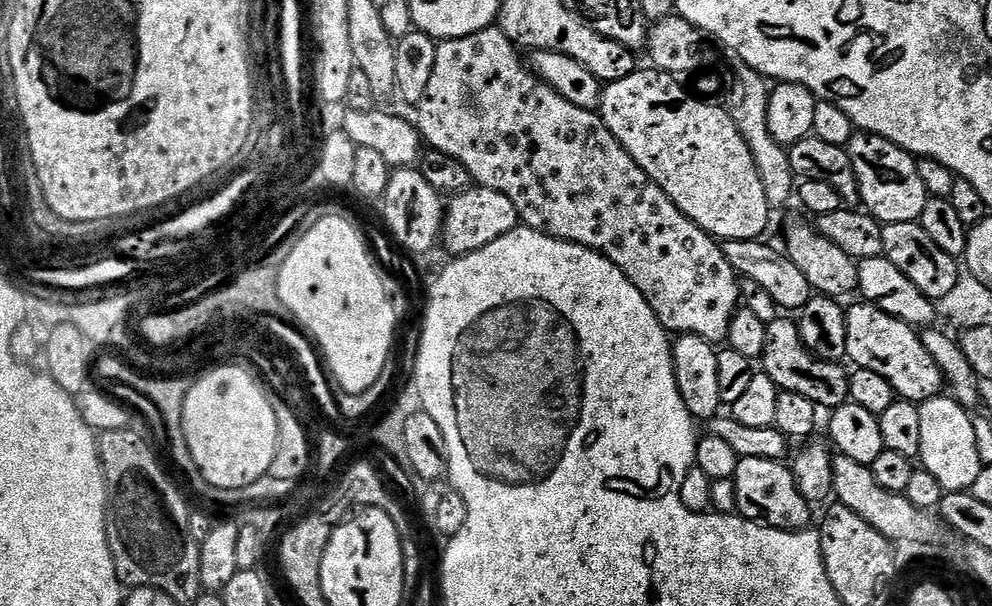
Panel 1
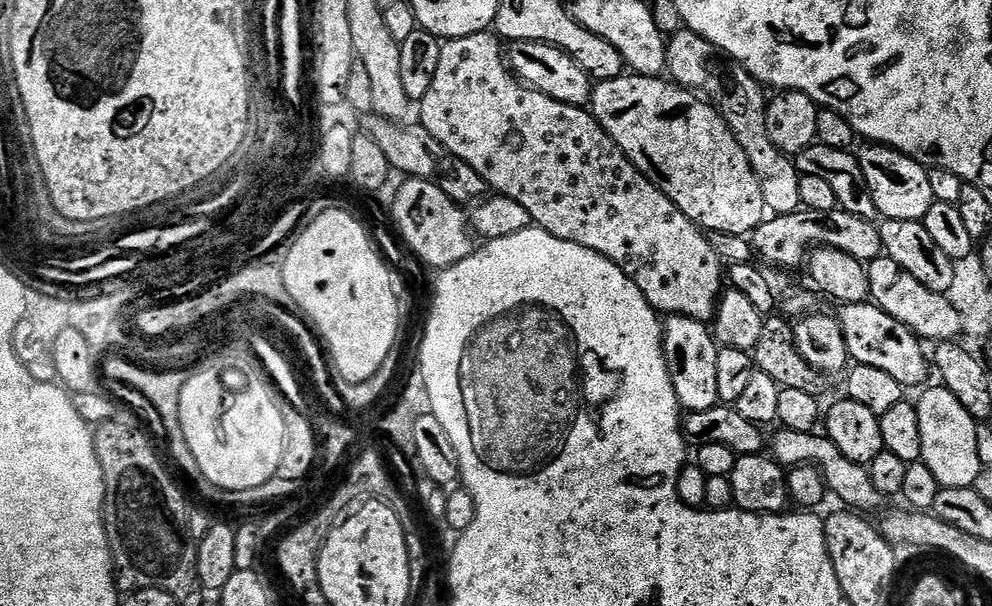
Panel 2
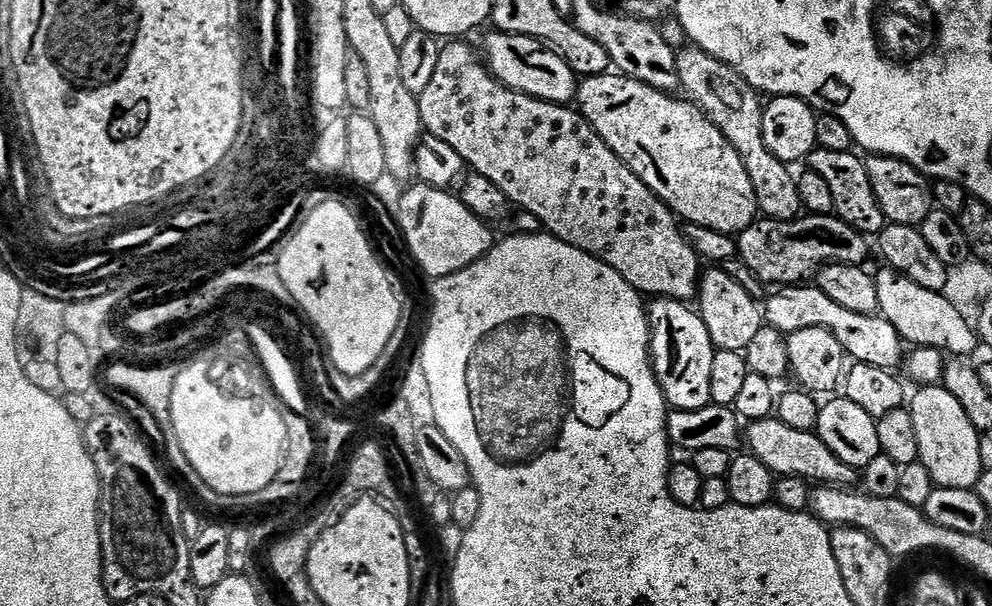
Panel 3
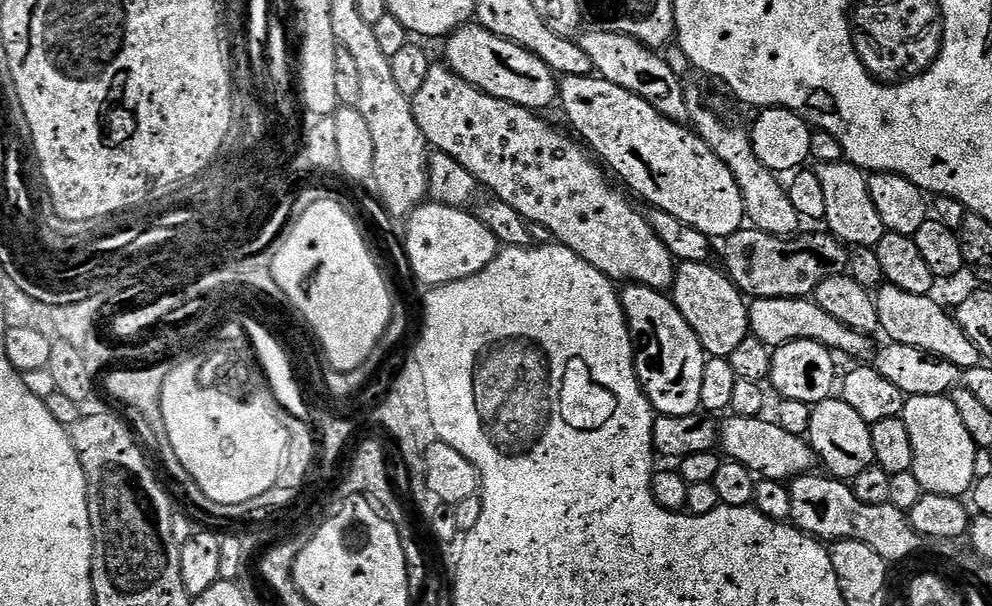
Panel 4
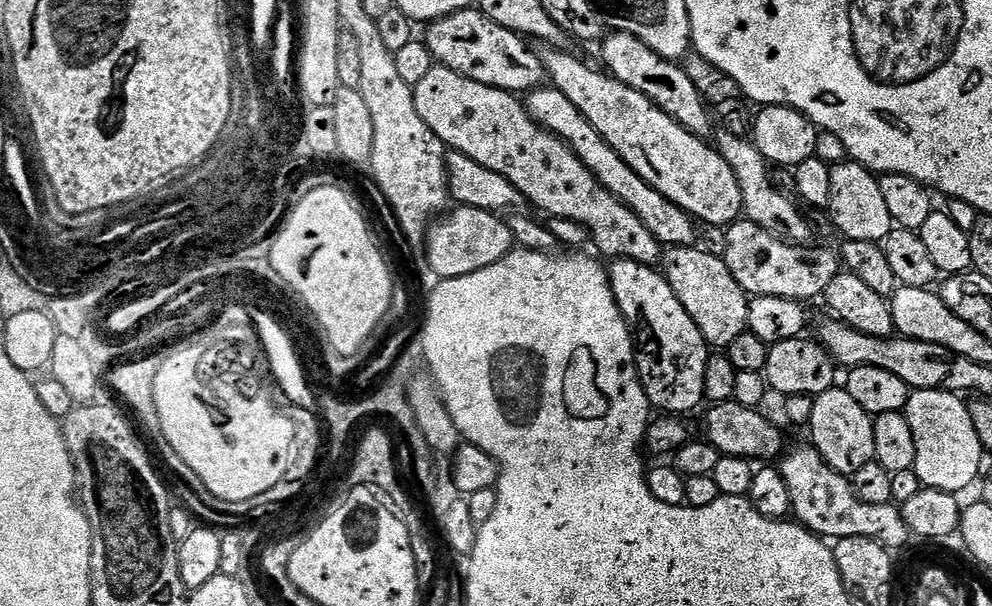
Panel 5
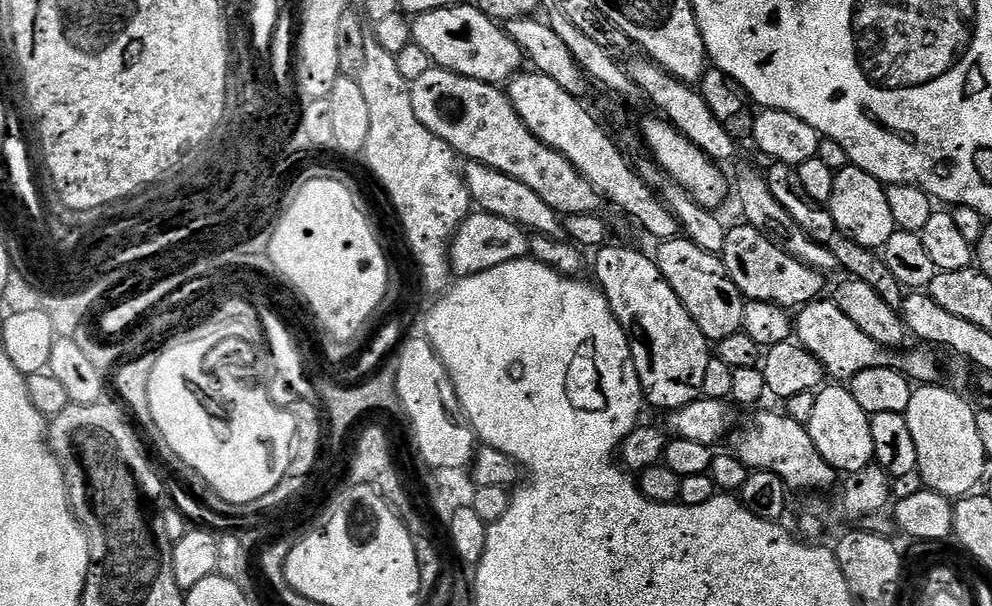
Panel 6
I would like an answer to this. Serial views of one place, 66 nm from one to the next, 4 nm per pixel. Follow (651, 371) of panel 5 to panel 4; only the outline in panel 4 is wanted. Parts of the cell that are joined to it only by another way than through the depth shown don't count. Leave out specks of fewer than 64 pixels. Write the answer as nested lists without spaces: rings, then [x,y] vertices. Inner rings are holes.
[[[637,282],[630,287],[633,288],[623,289],[623,303],[630,308],[632,304],[642,319],[652,323],[652,337],[648,340],[648,380],[646,376],[646,391],[652,407],[660,416],[697,415],[704,400],[704,375],[708,372],[709,356],[701,333],[673,301],[672,305],[664,297],[667,295],[663,291]]]

